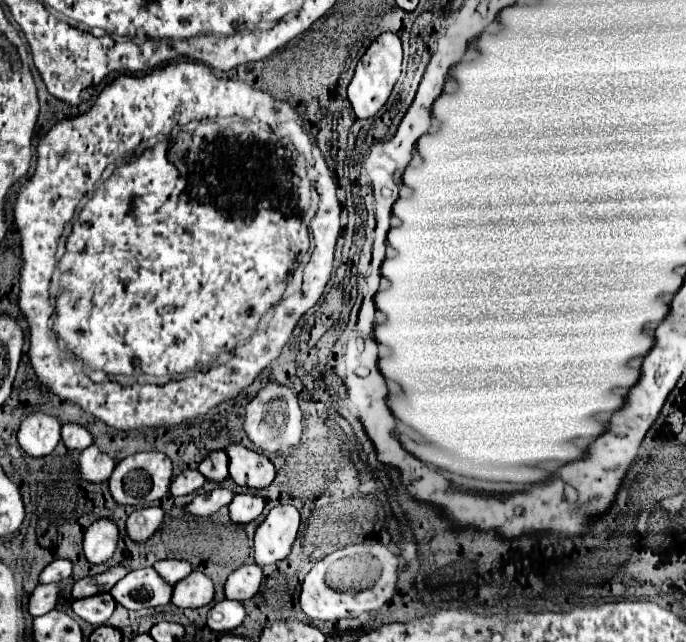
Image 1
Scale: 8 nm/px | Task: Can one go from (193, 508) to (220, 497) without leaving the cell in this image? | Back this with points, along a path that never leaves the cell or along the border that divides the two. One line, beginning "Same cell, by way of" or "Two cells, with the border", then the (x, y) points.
Same cell, by way of (216, 498)

